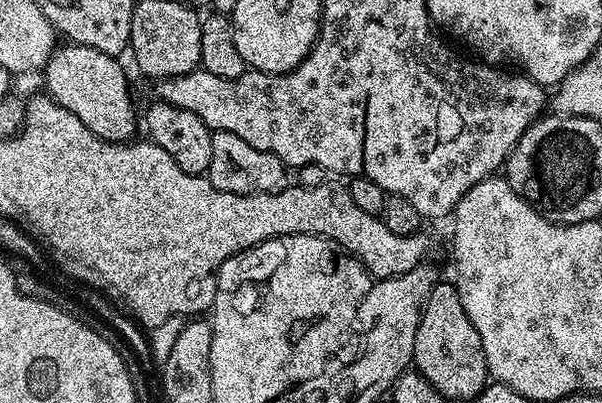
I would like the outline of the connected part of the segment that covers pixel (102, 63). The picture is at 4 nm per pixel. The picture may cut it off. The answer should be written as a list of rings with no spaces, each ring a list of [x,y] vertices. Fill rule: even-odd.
[[[62,45],[55,49],[44,67],[45,93],[56,104],[68,108],[68,112],[96,136],[109,142],[131,141],[135,137],[134,102],[130,99],[130,82],[119,59],[113,54],[96,52],[96,48]]]

